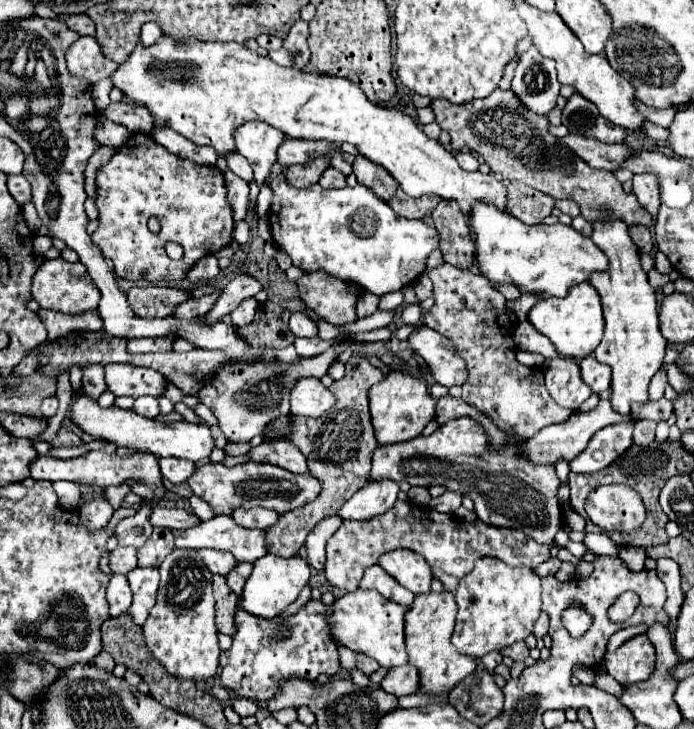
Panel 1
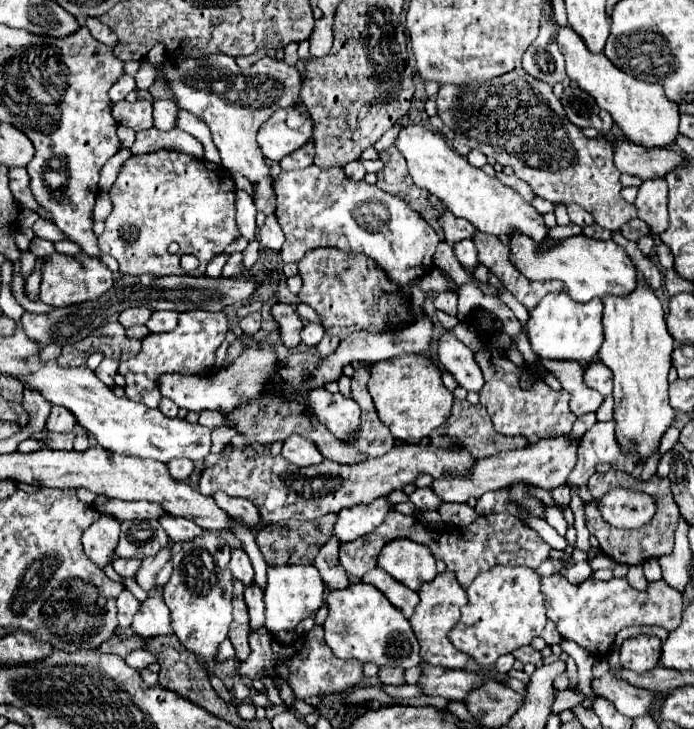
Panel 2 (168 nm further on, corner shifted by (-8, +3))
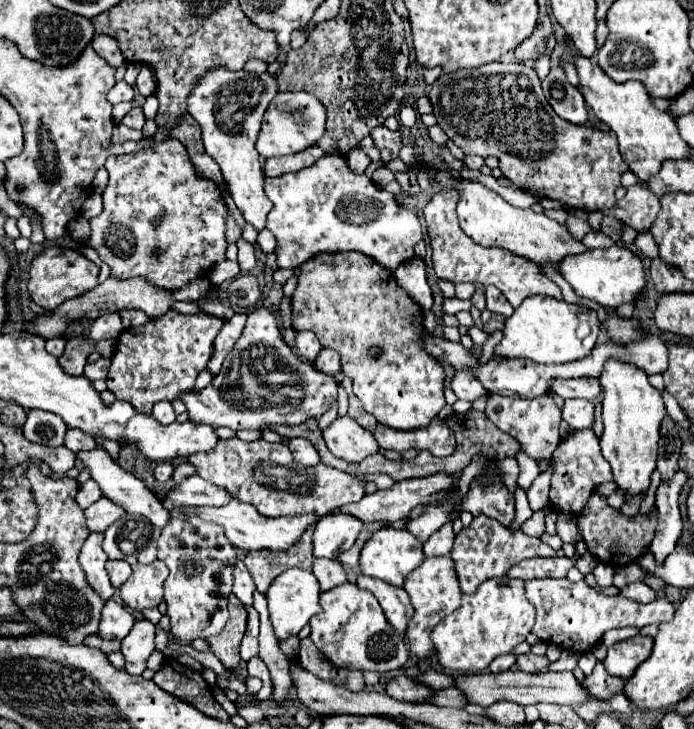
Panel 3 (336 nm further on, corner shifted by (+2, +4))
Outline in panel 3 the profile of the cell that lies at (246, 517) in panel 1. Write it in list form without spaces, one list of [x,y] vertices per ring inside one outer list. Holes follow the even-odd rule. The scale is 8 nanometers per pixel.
[[[198,475],[184,479],[174,489],[170,489],[162,499],[162,505],[168,511],[176,511],[180,507],[202,507],[202,505],[222,507],[226,503],[228,503],[228,491],[210,485]]]

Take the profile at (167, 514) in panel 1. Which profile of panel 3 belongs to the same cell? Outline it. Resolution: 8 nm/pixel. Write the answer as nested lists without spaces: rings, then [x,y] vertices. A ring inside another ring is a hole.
[[[102,497],[100,501],[96,501],[94,505],[90,505],[84,511],[86,517],[86,529],[90,533],[104,533],[108,529],[108,525],[112,525],[116,519],[120,519],[124,515],[124,509],[114,505],[112,501],[108,501],[106,497]]]

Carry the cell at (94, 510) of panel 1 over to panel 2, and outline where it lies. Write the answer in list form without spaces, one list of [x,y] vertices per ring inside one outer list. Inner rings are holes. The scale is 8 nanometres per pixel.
[[[100,514],[100,518],[86,530],[86,534],[82,534],[86,556],[96,566],[104,568],[108,564],[108,556],[116,548],[118,534],[120,534],[120,522],[116,518]]]

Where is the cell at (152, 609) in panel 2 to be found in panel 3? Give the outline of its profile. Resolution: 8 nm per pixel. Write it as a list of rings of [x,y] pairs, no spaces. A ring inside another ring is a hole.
[[[146,619],[136,621],[120,649],[126,659],[124,671],[130,675],[140,675],[146,669],[146,661],[154,649],[154,625]]]

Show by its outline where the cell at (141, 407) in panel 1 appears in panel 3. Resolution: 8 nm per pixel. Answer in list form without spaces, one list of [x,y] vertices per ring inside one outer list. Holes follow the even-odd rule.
[[[160,401],[160,403],[154,405],[154,413],[152,413],[152,417],[156,417],[156,421],[160,421],[160,423],[164,423],[164,425],[176,421],[176,413],[174,413],[172,405],[166,403],[166,401]]]

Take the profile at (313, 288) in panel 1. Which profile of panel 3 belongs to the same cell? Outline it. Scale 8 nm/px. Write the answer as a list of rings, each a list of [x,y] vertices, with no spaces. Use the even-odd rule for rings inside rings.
[[[320,253],[300,267],[298,287],[292,295],[292,325],[296,331],[312,331],[320,339],[322,347],[334,349],[342,357],[342,373],[352,379],[354,395],[362,401],[362,407],[372,413],[378,423],[410,431],[426,427],[438,411],[446,405],[444,401],[444,369],[424,349],[424,337],[430,331],[424,327],[420,305],[400,289],[396,277],[378,265],[374,259],[356,253]],[[378,347],[380,357],[372,357],[370,349]]]

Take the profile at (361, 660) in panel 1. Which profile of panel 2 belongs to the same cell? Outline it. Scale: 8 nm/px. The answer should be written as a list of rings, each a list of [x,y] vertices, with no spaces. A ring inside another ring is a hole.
[[[380,666],[378,670],[378,678],[382,684],[404,684],[404,678],[402,678],[404,670],[398,670],[398,668],[386,668],[386,666]]]

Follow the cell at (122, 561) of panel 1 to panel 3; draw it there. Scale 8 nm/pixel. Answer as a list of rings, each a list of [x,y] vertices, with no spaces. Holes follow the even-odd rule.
[[[108,561],[106,563],[106,571],[108,571],[110,581],[112,581],[114,587],[120,587],[130,577],[130,573],[132,573],[130,565],[124,563],[124,561]]]

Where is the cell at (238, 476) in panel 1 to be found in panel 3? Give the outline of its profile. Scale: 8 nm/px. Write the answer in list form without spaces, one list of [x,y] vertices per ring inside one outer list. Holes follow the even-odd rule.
[[[238,437],[220,439],[212,453],[196,453],[188,457],[188,461],[196,467],[202,479],[224,487],[234,499],[254,505],[258,513],[266,517],[304,513],[326,515],[336,507],[356,503],[364,497],[362,481],[324,463],[304,467],[292,459],[292,453],[284,443],[268,443],[264,439],[246,443]]]

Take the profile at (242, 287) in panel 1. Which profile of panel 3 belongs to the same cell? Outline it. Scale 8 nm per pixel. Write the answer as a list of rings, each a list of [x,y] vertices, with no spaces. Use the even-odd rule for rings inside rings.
[[[168,311],[164,317],[150,319],[146,325],[124,329],[116,341],[116,351],[112,355],[112,365],[106,377],[108,391],[116,395],[120,401],[128,401],[138,413],[152,415],[152,407],[158,401],[178,401],[182,393],[188,393],[194,389],[194,381],[202,369],[206,369],[208,359],[212,357],[212,343],[218,331],[222,329],[224,321],[214,319],[206,313],[176,313]]]

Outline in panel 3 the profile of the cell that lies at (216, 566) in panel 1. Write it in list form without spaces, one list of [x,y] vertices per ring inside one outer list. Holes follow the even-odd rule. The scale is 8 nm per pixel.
[[[238,561],[234,567],[234,589],[232,589],[232,593],[240,599],[240,603],[244,607],[250,607],[254,591],[256,591],[256,585],[254,585],[244,561]]]

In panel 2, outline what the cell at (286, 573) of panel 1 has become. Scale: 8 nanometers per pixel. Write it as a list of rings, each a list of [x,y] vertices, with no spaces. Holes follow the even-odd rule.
[[[268,566],[268,582],[264,588],[264,604],[266,604],[266,620],[264,626],[270,634],[280,630],[294,630],[296,624],[318,610],[324,604],[324,582],[316,566]]]

